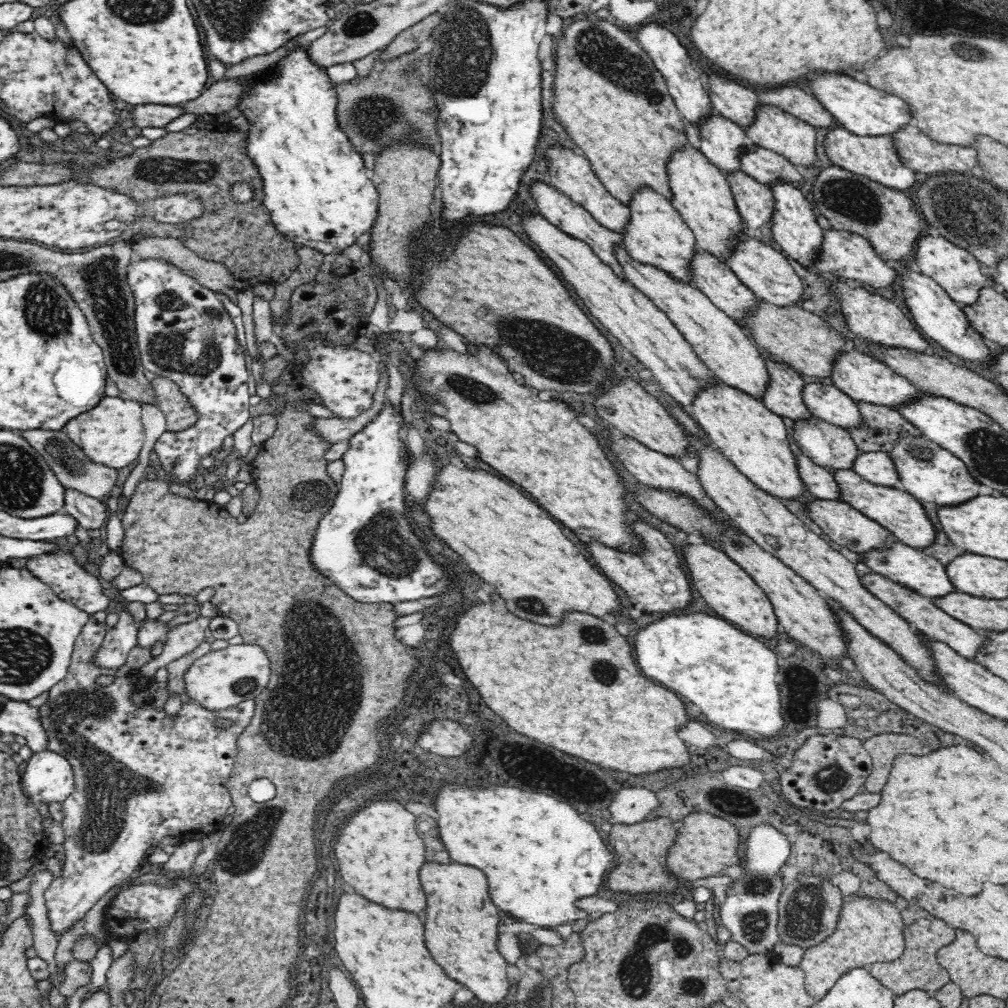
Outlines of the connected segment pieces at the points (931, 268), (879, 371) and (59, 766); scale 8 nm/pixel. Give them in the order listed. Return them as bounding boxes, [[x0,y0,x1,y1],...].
[[916,231,988,305],[829,349,922,409],[21,749,75,808]]

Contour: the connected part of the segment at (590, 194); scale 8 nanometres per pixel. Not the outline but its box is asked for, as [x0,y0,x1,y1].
[546,144,630,234]

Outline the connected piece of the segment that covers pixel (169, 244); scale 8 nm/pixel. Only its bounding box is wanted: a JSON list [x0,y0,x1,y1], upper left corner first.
[133,236,237,303]

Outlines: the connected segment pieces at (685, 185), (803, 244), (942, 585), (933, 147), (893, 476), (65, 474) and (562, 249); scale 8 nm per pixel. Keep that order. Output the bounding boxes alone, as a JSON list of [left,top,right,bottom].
[[666,144,747,261],[769,179,824,270],[858,541,956,599],[893,124,978,174],[851,452,902,489],[19,429,118,500],[522,214,718,410]]

